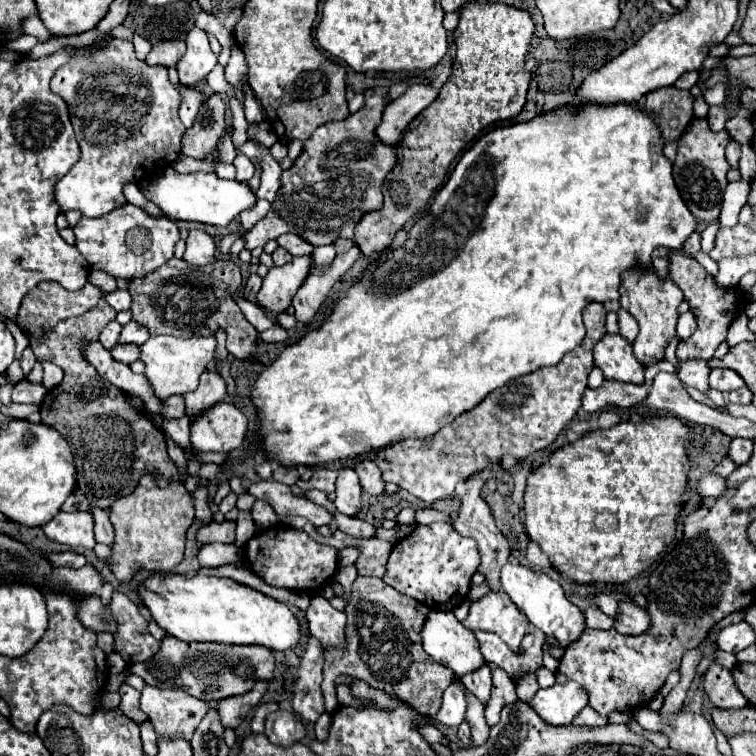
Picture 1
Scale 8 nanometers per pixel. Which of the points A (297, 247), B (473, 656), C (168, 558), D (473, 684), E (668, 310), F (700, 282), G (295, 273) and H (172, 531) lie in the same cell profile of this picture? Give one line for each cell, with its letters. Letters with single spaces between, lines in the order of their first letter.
A
B
C H
D
E
F
G

